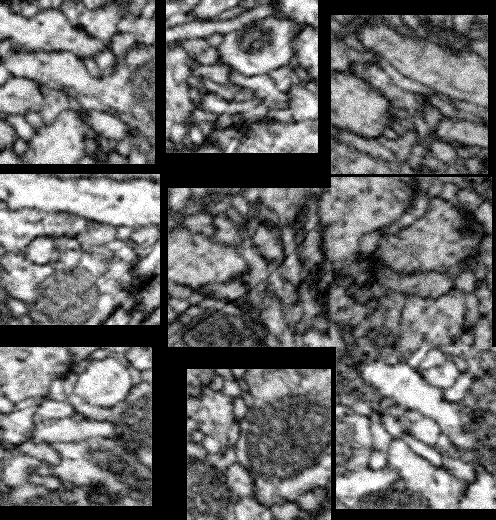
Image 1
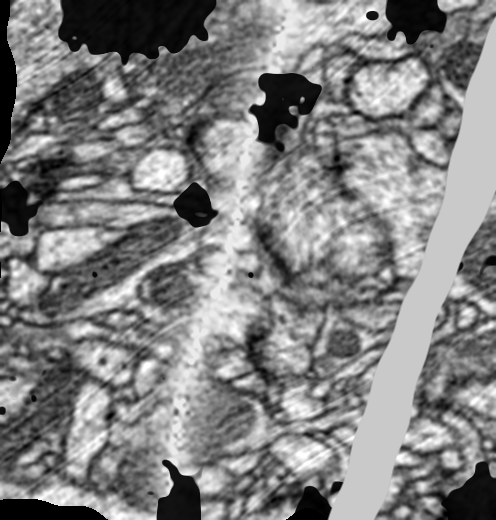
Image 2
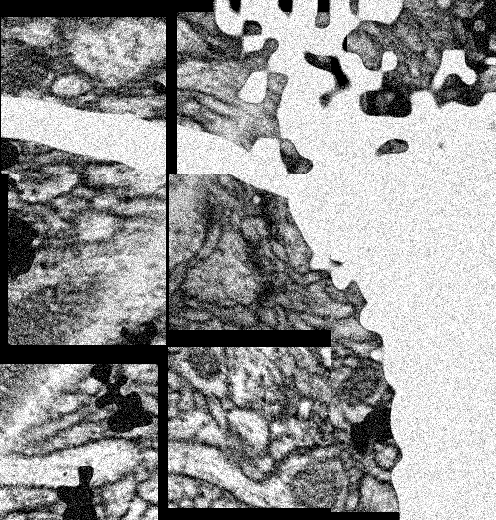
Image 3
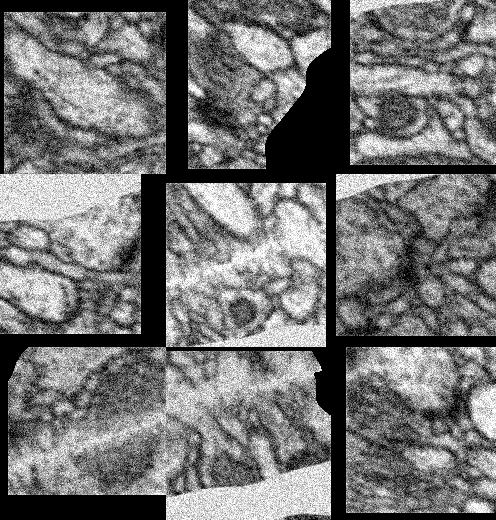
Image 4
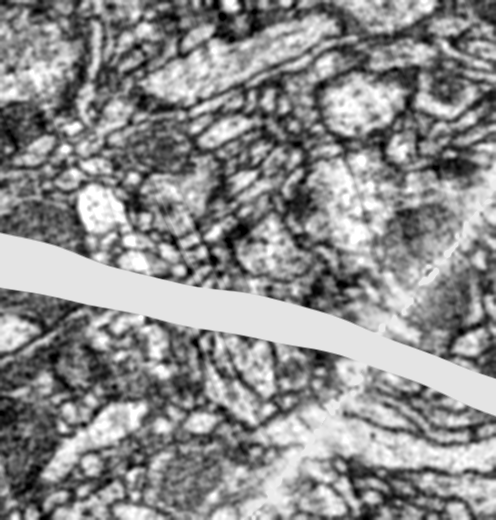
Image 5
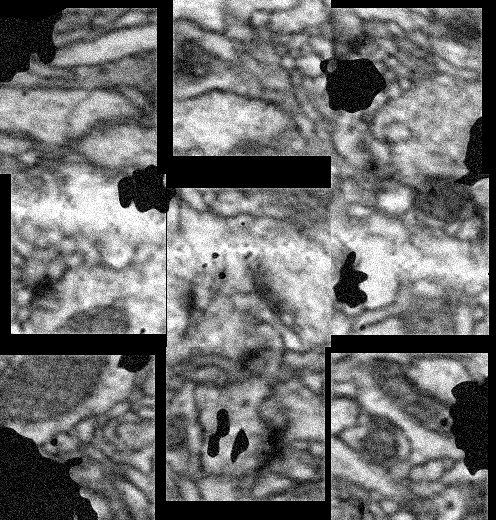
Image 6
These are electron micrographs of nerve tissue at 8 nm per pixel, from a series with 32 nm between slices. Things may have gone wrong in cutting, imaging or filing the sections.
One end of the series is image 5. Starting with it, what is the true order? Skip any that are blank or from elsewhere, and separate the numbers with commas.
5, 1, 3, 4, 6, 2

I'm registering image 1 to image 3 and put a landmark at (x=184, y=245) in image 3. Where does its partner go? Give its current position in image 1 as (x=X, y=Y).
(x=382, y=211)

